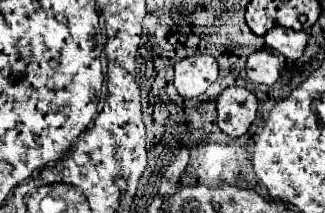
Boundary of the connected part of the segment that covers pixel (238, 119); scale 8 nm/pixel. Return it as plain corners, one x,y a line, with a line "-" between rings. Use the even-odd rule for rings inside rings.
227,87
217,97
217,125
229,137
243,135
255,119
257,97
243,87

